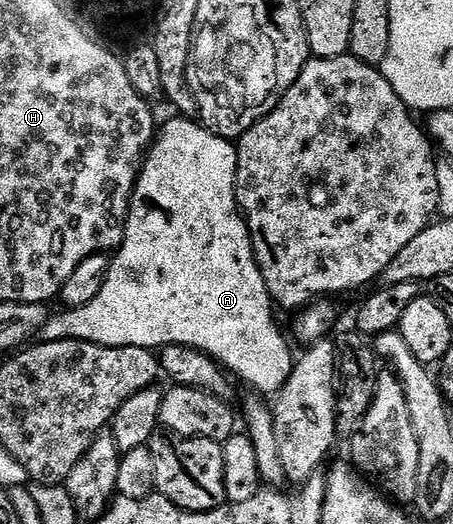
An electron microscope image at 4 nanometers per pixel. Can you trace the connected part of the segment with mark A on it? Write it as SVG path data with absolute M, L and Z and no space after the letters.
M176 118L167 125L158 129L157 135L144 159L143 169L139 172L139 180L135 184L135 193L131 196L131 211L127 214L127 226L123 230L123 243L110 257L111 265L107 271L105 286L101 286L101 294L93 298L80 308L62 310L56 314L48 315L45 323L39 327L38 339L44 344L57 342L58 340L84 340L90 344L100 344L106 348L150 348L162 350L168 344L180 344L201 350L207 356L218 360L220 365L232 377L240 376L245 383L259 394L278 393L285 381L291 376L293 367L293 355L287 345L285 337L279 333L275 325L275 316L271 313L273 301L271 292L265 286L261 270L255 261L255 255L251 249L251 236L247 232L247 222L243 219L235 203L235 175L237 174L237 148L228 137L218 136L203 127L202 123L194 119Z

